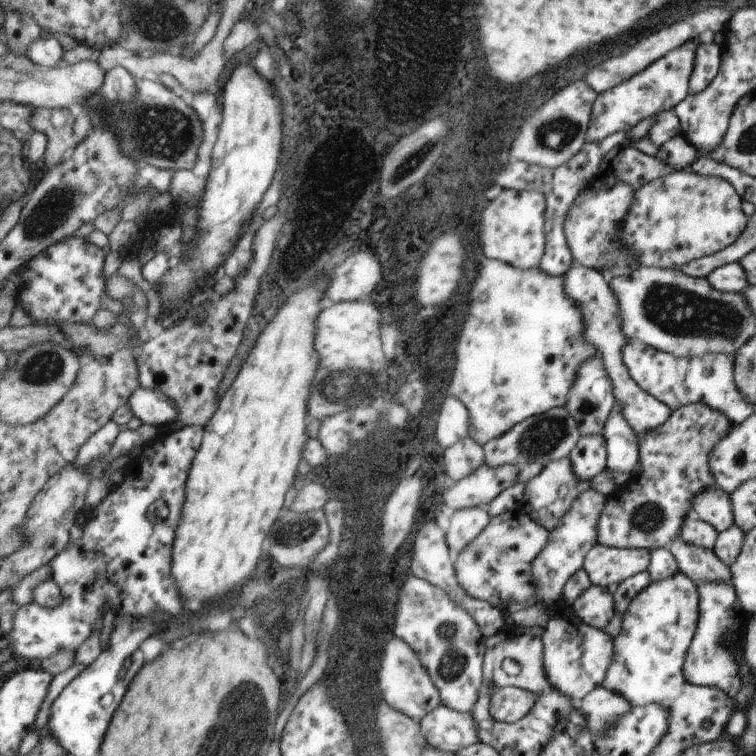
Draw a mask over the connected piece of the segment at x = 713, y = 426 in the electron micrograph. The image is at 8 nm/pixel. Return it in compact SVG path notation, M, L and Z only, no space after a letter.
M689 404L673 410L663 426L639 442L639 474L607 494L607 504L599 518L597 542L619 550L669 550L673 540L679 538L683 520L693 510L693 500L715 486L715 476L709 468L711 450L731 430L731 420L707 404Z

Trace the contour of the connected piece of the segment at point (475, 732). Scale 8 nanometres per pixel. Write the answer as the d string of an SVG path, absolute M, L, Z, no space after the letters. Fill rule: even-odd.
M435 708L421 720L421 732L433 750L455 754L479 742L479 724L471 714L451 708Z

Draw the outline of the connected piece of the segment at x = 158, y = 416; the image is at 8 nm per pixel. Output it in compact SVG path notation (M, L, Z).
M141 386L129 398L127 406L135 414L135 418L141 420L143 426L153 426L153 428L157 428L161 424L171 424L179 416L175 402L169 400L163 392L145 390Z

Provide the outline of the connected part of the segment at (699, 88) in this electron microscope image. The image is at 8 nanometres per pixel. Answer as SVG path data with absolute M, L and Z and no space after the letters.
M713 42L713 44L697 44L697 54L695 54L695 68L691 72L689 78L689 94L699 94L703 92L713 78L719 72L721 66L721 48Z

